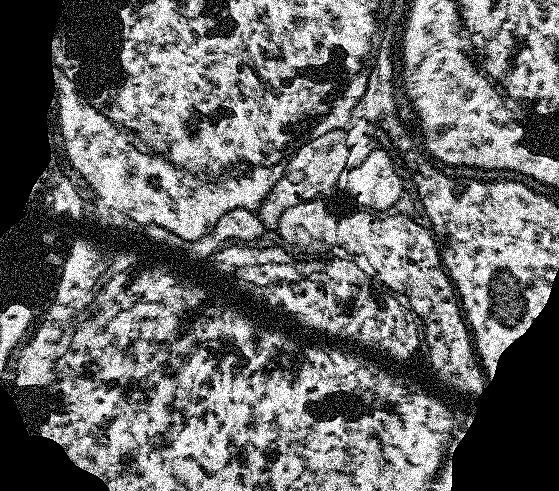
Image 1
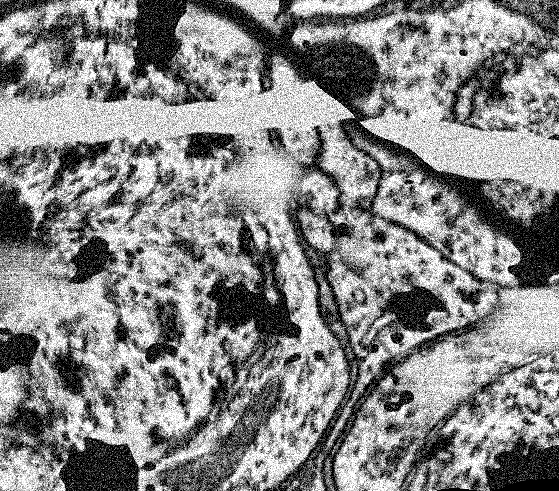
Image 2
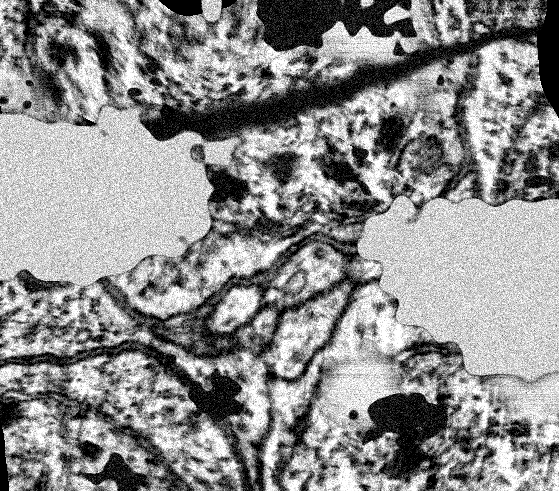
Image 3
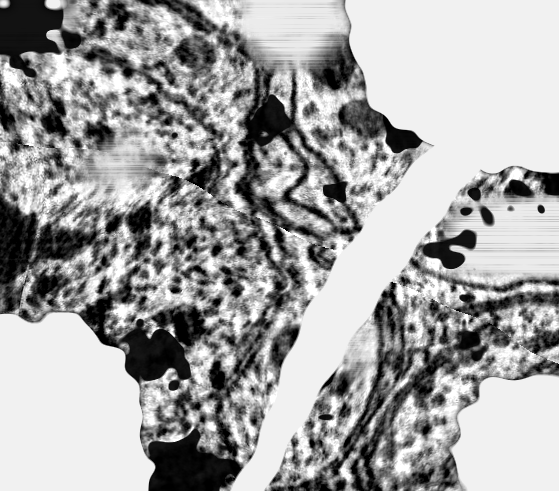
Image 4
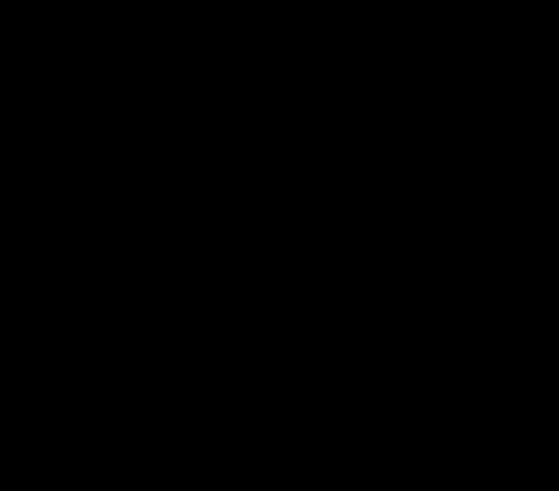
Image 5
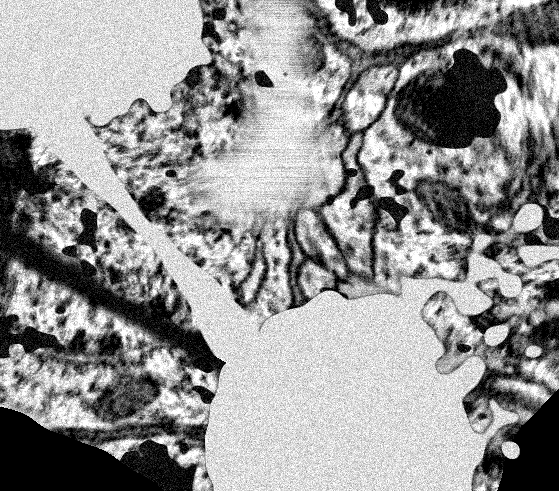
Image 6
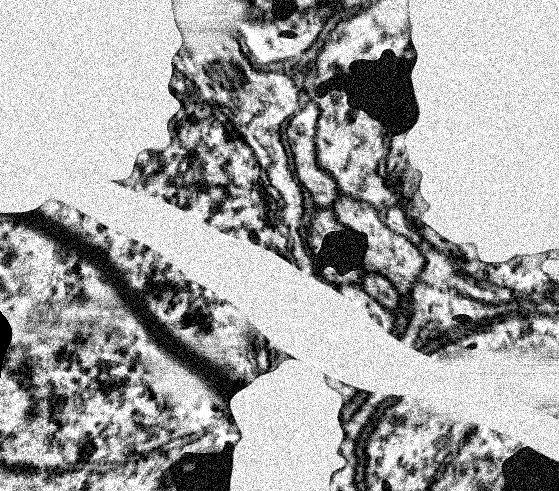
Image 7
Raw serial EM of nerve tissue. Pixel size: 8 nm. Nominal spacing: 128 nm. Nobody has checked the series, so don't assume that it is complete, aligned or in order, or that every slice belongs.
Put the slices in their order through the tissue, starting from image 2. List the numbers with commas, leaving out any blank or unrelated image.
2, 6, 4, 3, 7, 1

